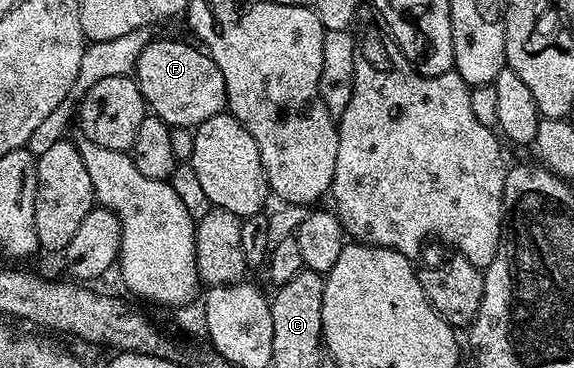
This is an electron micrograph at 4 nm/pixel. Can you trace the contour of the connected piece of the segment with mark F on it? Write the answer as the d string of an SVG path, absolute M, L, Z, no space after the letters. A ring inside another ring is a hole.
M163 38L160 42L152 40L139 53L133 71L148 111L170 127L194 128L205 124L205 120L224 113L227 104L225 76L221 76L221 68L217 68L206 49L195 46L174 42L171 38Z

